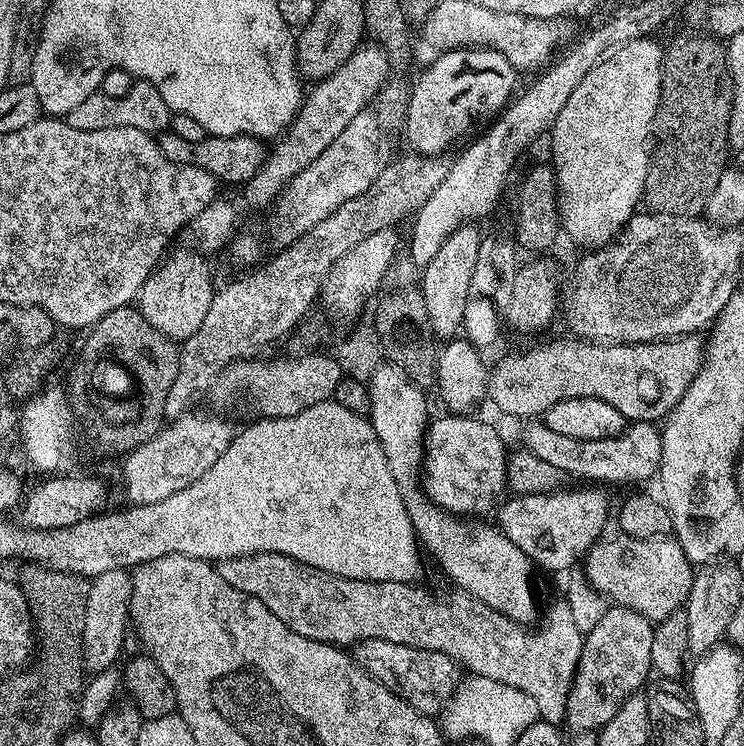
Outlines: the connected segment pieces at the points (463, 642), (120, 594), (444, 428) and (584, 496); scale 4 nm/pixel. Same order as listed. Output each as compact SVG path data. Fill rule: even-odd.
M254 552L250 556L219 561L218 567L222 578L226 578L226 582L230 582L234 590L242 590L258 598L258 602L274 610L274 614L278 614L278 618L282 618L282 622L286 622L290 630L306 638L337 646L352 646L361 640L382 638L422 650L441 652L467 669L471 675L494 678L494 682L506 682L506 686L514 686L530 694L530 698L534 698L540 711L539 719L554 725L559 725L563 721L566 714L566 698L570 694L570 686L585 638L575 625L571 603L567 599L554 601L545 612L543 609L542 619L535 626L525 626L475 600L467 592L456 590L453 591L453 596L444 596L439 600L430 589L419 588L419 583L416 582L351 580L326 574L282 554Z
M125 569L106 570L106 574L91 577L86 598L86 622L82 626L82 658L84 667L95 674L115 665L124 644L124 635L130 632L130 594L132 578Z
M443 414L426 429L423 471L428 472L426 495L437 508L461 518L471 512L488 512L505 495L508 482L509 449L504 437L484 420L472 420L468 414Z
M561 486L550 492L525 496L513 495L508 498L512 500L505 499L498 508L499 531L510 538L510 542L514 542L514 546L518 546L518 550L522 550L533 565L541 564L548 572L564 572L575 560L576 563L583 561L590 549L605 535L604 523L610 520L608 502L596 489L599 487L568 487Z

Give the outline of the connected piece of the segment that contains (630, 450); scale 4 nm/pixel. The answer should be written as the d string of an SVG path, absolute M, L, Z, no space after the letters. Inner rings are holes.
M532 422L523 429L522 444L527 451L538 454L538 458L542 458L542 462L550 462L550 466L558 466L558 470L562 470L569 477L581 476L584 479L581 481L584 482L606 480L614 484L640 484L643 480L650 479L651 476L653 479L660 471L660 459L662 458L660 434L661 429L655 423L632 422L627 425L621 436L598 438L597 440L575 440L566 438L566 434L555 433L554 430L550 430L550 426L546 426L542 422Z

